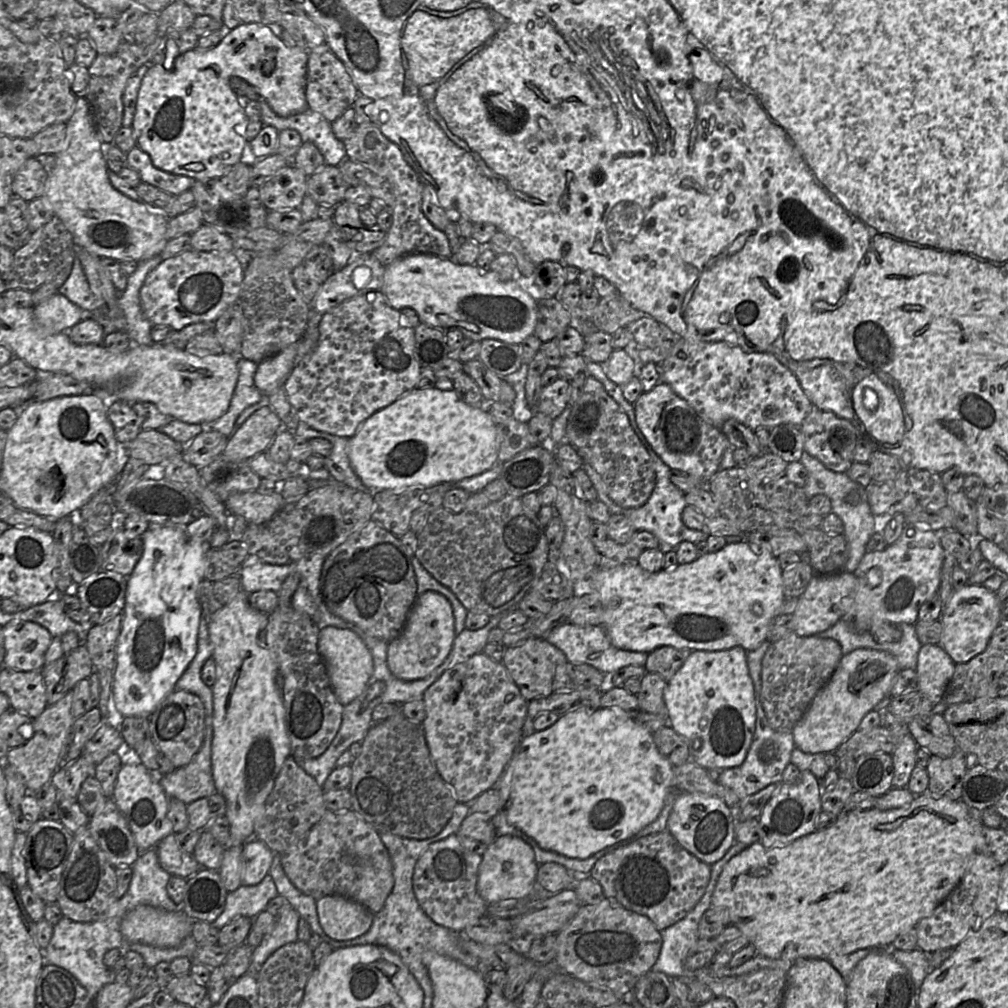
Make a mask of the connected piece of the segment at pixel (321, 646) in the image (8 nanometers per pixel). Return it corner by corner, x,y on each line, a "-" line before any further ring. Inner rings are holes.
326,626
319,632
318,649
326,664
331,686
338,701
343,706
351,703
363,692
373,674
373,659
367,646
349,629

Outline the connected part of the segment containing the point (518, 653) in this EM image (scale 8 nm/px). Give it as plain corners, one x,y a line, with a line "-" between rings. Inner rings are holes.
530,638
506,648
501,662
522,696
529,702
536,698
548,697
554,693
553,680
556,669
558,666
566,664
568,660
561,650
550,644
545,638

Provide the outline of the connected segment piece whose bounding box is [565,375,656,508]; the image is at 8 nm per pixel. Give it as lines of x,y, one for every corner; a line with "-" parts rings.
591,375
587,376
583,392
571,408
565,441
576,449
583,462
588,462
599,473
617,505
638,508
648,501
656,485
652,459
625,411

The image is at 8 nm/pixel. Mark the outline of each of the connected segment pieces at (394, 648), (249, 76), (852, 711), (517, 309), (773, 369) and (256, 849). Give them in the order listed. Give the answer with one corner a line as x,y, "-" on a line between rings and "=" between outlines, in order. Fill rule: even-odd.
435,591
418,595
400,635
388,642
387,664
392,674
405,681
423,679
449,655
455,634
455,620
449,600
=
241,23
226,31
216,47
209,50
196,47
178,55
173,60
171,70
166,70
161,64
150,65
141,81
131,125
137,145
160,170
184,175
195,181
219,180
248,155
248,142
245,138
248,117
243,102
230,87
230,77
238,76
256,87
279,116
291,116
309,108
305,96
308,57
307,49
286,45
274,35
271,26
=
859,648
843,655
829,681
793,727
795,747
805,753
835,752
858,729
863,717
883,698
890,696
899,671
896,658
884,651
=
409,254
387,265
381,292
396,310
412,308
422,323
441,330
459,329
466,338
479,342
490,338
520,344
534,334
538,320
538,301
524,291
516,279
503,281
492,270
483,270
476,264
460,265
450,258
432,254
=
677,339
670,354
659,364
660,381
670,385
673,391
685,399
687,403
696,411
696,413
708,424
721,429
724,423
729,419
735,419
745,426
755,431
759,427
773,428
781,424
793,424
801,426
806,416
811,412
813,403
801,387
796,375
783,365
779,359
772,353
767,352
753,352
747,353
738,345
730,345
727,342
704,342
699,340
=
250,838
242,850
242,884
259,884
269,873
274,852
257,838

